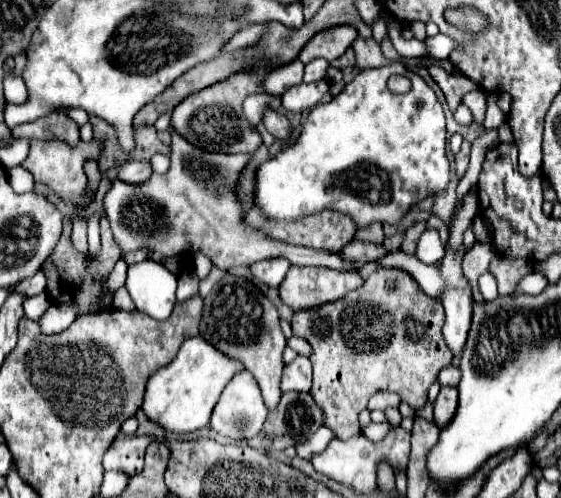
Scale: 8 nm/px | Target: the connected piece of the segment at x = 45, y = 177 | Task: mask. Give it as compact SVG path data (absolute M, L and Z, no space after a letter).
M95 138L91 142L79 140L75 146L63 142L63 140L31 140L31 150L27 160L21 164L25 170L29 170L35 178L35 184L45 184L49 186L63 202L73 204L73 208L79 208L83 200L89 196L87 186L87 174L85 174L85 162L87 160L99 160L103 154L103 140Z

